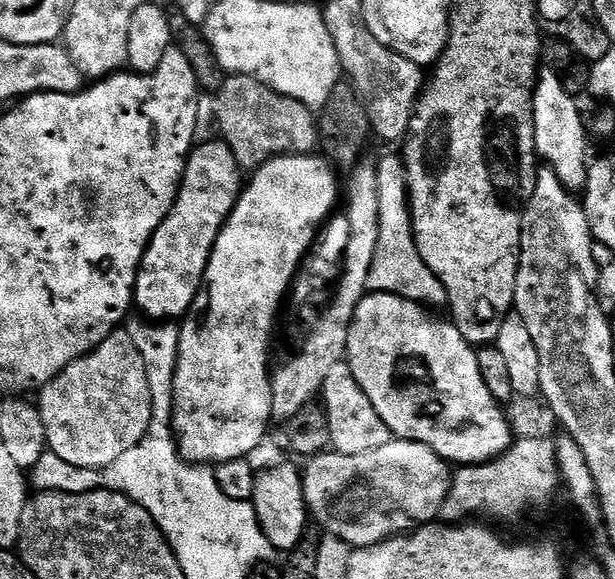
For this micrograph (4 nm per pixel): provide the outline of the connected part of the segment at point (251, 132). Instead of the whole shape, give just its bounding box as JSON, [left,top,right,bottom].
[214,75,319,173]

